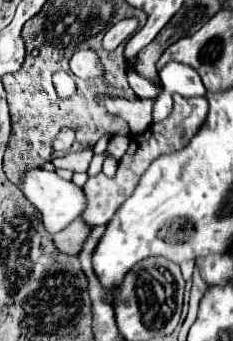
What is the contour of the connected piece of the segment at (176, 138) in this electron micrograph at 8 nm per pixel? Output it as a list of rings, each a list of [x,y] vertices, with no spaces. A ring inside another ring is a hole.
[[[174,94],[172,98],[174,98],[174,108],[172,108],[170,116],[162,122],[152,124],[144,134],[132,138],[128,152],[120,158],[120,164],[118,164],[118,170],[116,170],[114,178],[106,178],[102,172],[88,178],[88,182],[84,185],[86,208],[80,214],[84,224],[88,224],[88,226],[108,224],[112,220],[114,212],[120,208],[120,204],[134,192],[140,176],[148,170],[148,166],[164,154],[172,154],[172,152],[182,150],[192,140],[192,136],[198,132],[198,128],[204,124],[206,114],[208,114],[208,100],[204,96],[182,98],[182,96]]]

